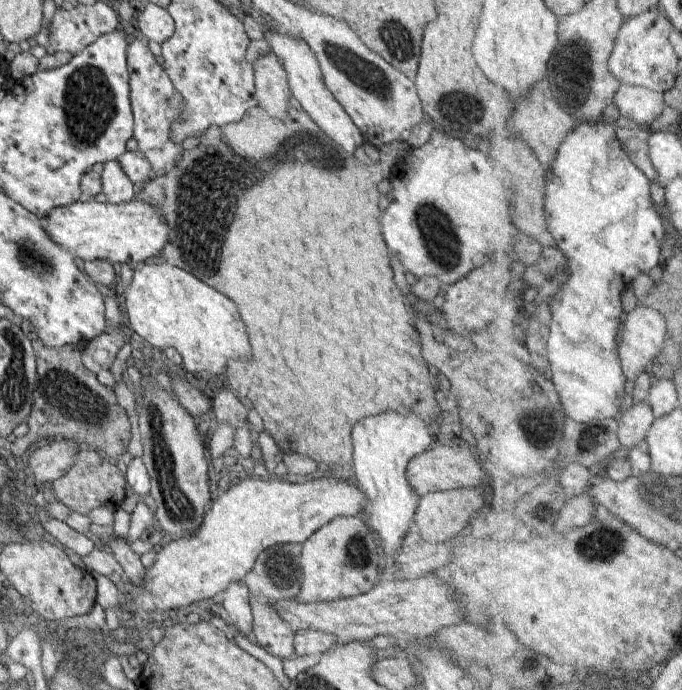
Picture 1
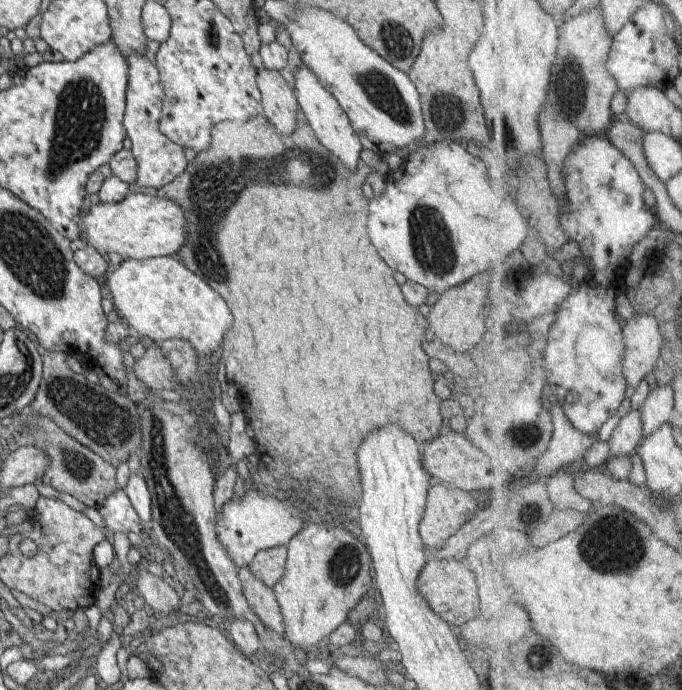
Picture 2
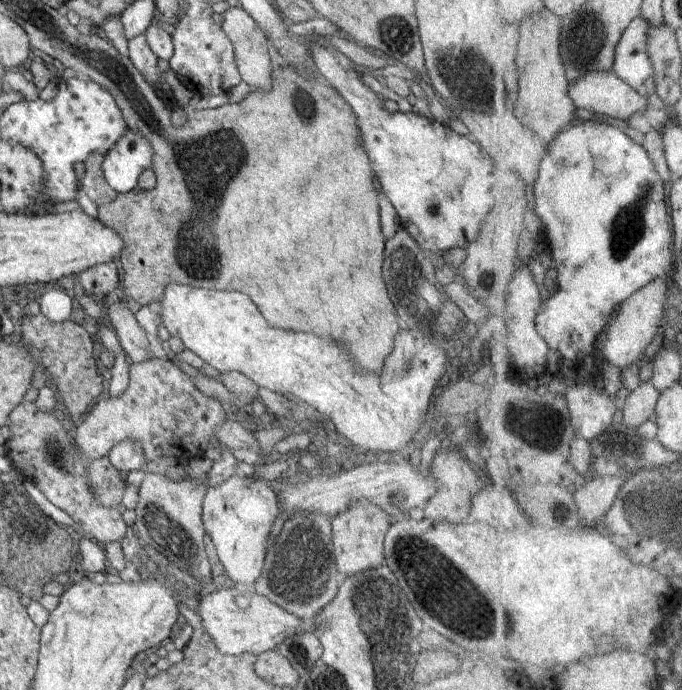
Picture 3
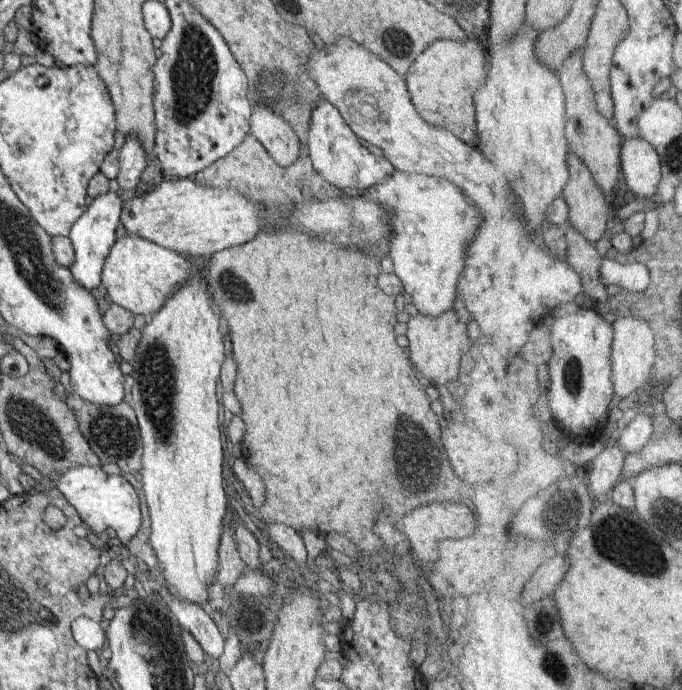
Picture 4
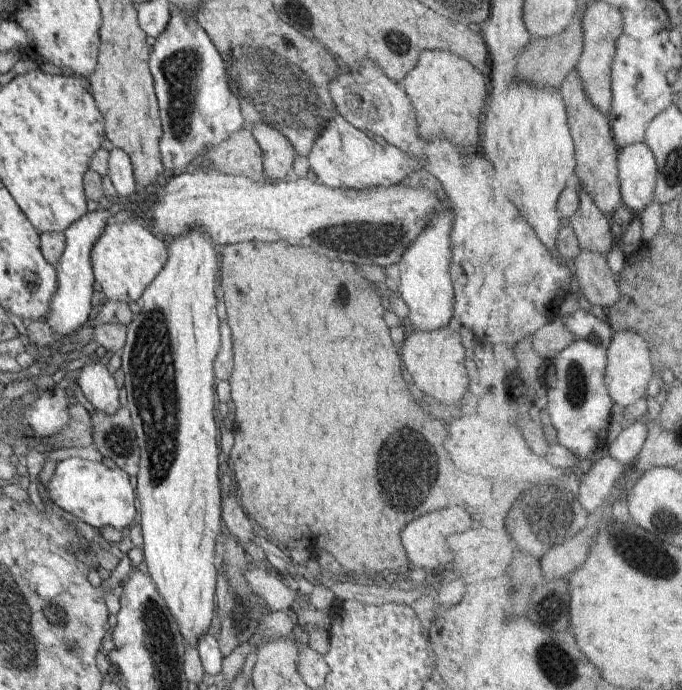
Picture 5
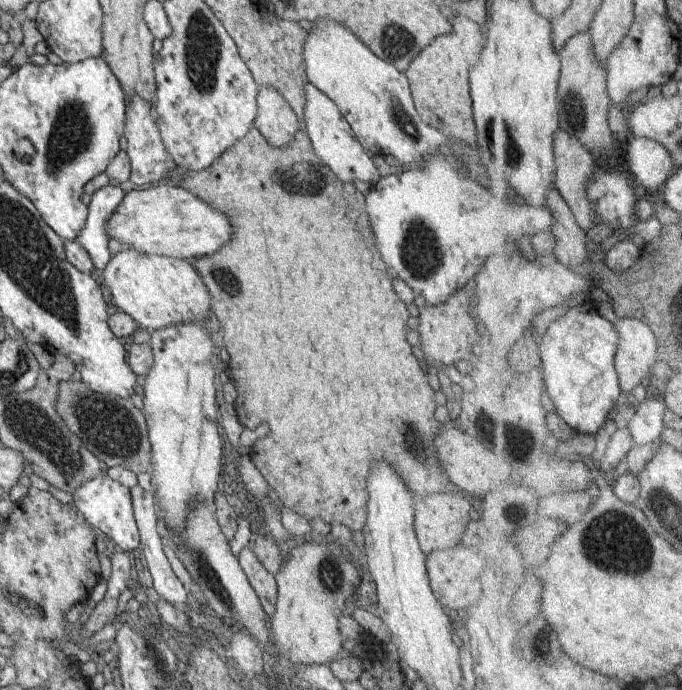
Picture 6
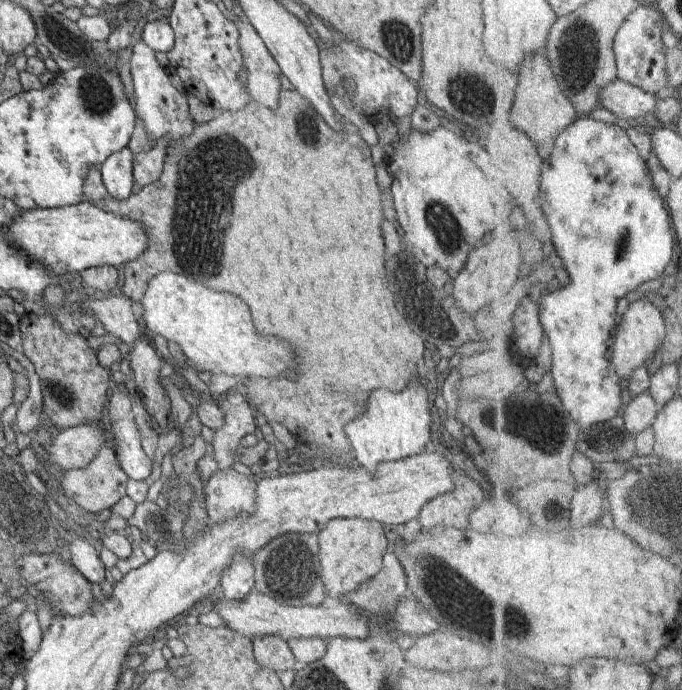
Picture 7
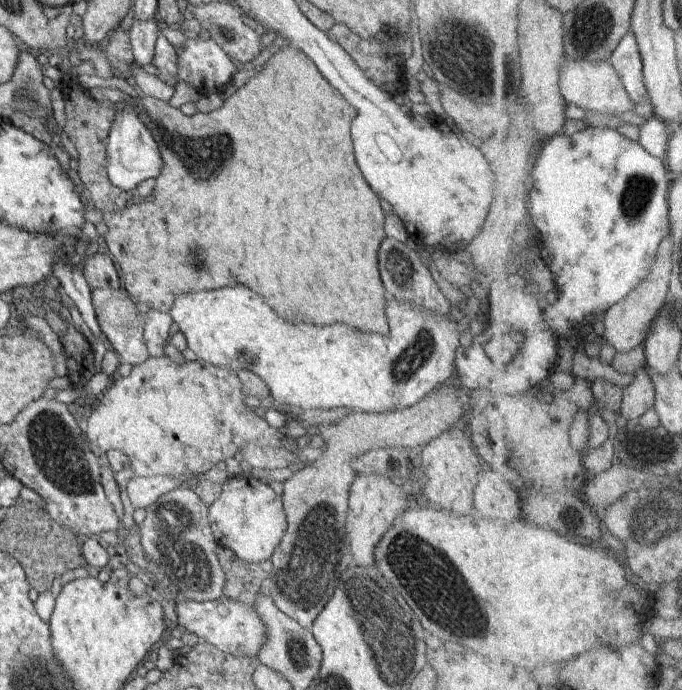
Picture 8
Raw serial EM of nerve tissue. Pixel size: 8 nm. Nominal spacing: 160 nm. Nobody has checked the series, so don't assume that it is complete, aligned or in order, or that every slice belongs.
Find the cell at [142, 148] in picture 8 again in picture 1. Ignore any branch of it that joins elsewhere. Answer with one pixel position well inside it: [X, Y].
[118, 189]

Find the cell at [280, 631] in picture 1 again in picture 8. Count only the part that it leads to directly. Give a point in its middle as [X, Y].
[270, 683]

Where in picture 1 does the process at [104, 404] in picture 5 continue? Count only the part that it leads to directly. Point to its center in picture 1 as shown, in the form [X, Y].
[0, 243]

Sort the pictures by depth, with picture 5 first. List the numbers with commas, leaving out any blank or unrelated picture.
5, 4, 6, 2, 1, 7, 3, 8

